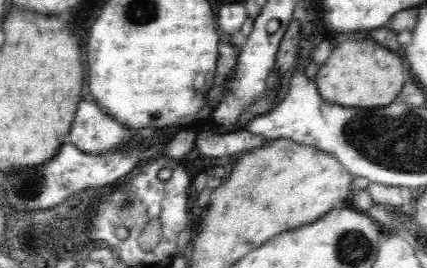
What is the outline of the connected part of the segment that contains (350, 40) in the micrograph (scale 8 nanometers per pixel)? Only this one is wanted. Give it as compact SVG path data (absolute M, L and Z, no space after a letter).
M347 33L342 42L335 43L327 61L320 65L315 79L319 94L329 103L347 107L386 106L397 98L405 83L405 61L371 36L359 34Z

